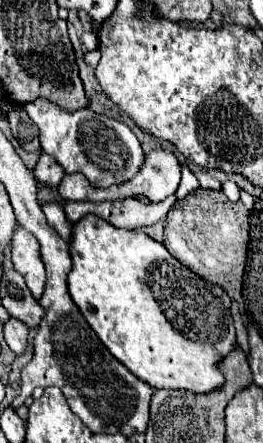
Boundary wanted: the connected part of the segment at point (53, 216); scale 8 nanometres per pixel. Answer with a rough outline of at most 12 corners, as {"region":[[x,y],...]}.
{"region":[[44,202],[52,228],[64,238],[70,238],[70,226],[64,208],[56,202]]}

